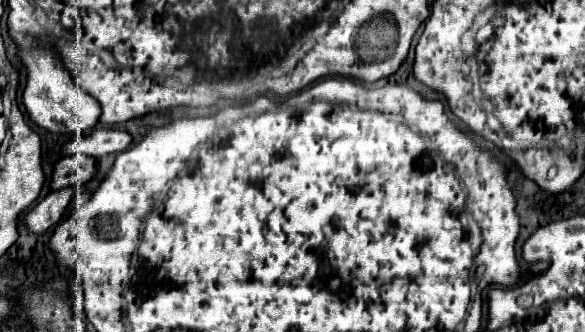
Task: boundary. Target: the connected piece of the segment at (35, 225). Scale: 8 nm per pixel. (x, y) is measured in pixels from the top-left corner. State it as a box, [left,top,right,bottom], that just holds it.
[24,187,76,233]

